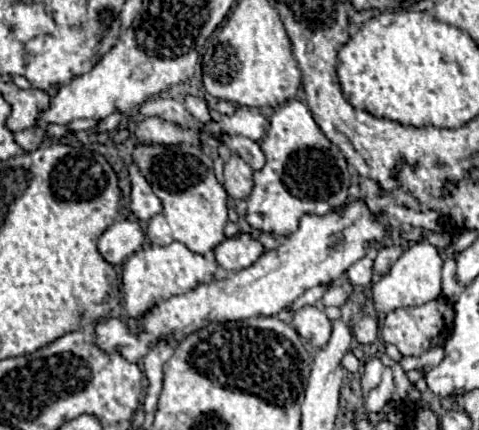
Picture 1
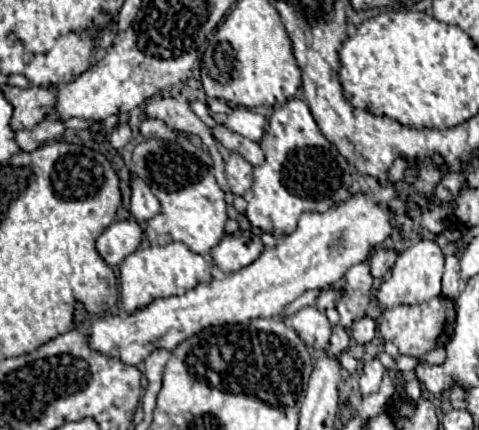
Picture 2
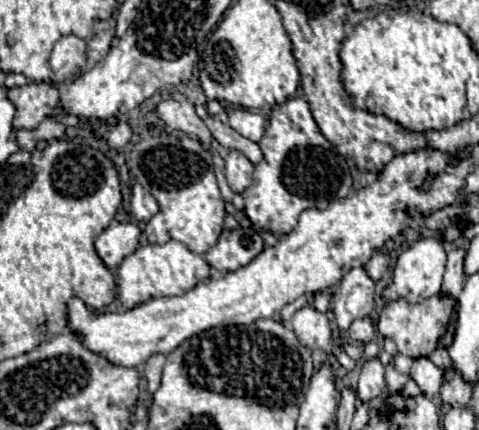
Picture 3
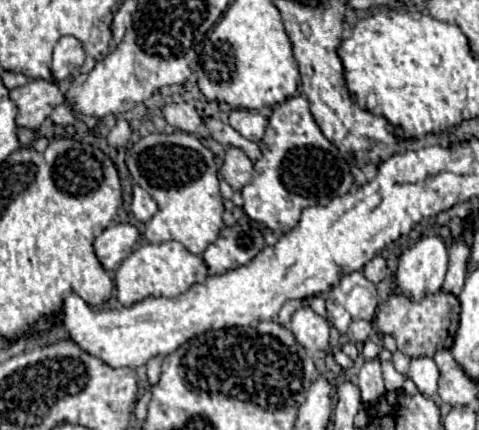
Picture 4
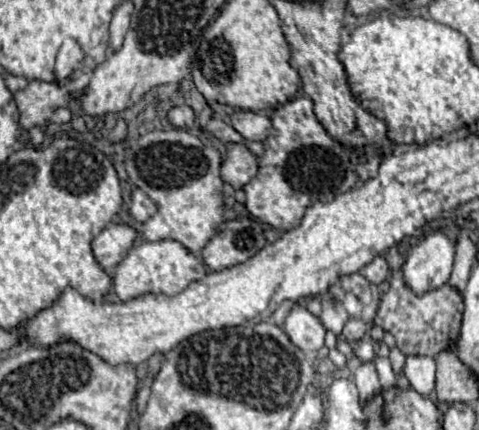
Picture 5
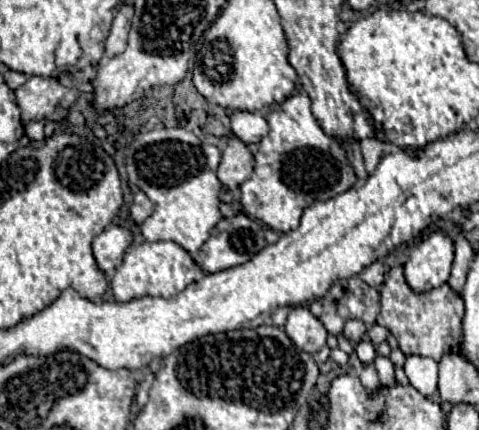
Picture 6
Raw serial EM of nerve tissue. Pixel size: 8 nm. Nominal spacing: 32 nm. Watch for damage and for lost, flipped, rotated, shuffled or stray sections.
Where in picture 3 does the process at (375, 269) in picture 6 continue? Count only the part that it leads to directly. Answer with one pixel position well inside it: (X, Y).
(378, 267)

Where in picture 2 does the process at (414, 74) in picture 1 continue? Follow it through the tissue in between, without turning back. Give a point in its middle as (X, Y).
(404, 64)

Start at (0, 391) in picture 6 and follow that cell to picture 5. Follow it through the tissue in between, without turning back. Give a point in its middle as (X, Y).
(34, 389)

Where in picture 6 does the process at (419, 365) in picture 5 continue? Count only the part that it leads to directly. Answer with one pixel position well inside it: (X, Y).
(422, 376)

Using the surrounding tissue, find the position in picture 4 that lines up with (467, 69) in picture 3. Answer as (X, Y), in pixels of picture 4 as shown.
(467, 69)

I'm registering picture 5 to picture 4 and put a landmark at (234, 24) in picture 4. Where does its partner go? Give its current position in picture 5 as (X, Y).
(231, 23)

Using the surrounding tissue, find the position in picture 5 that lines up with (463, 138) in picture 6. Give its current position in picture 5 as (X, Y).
(462, 139)

